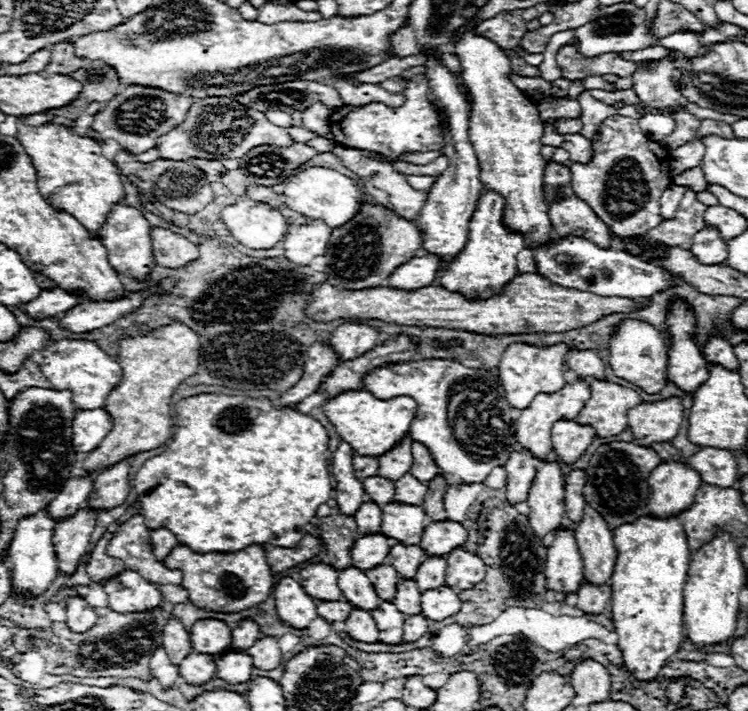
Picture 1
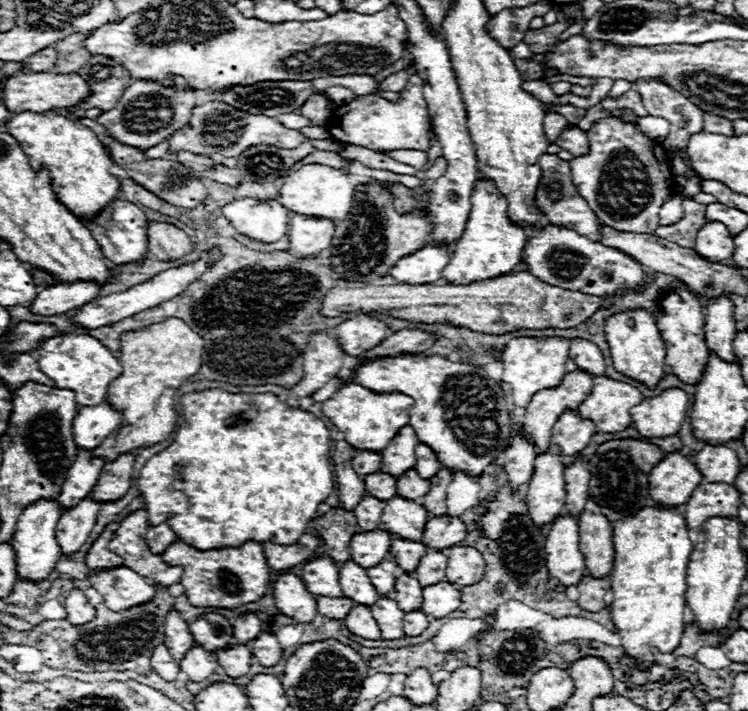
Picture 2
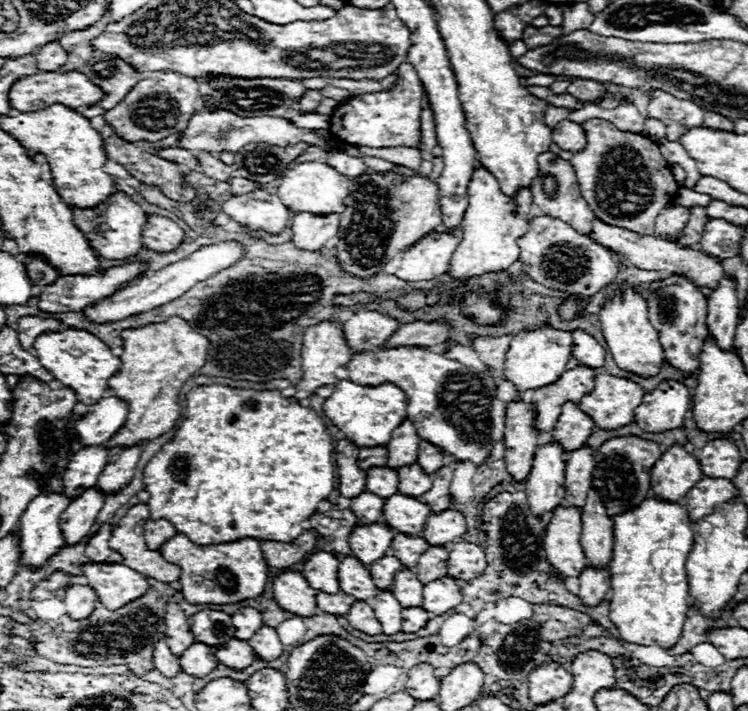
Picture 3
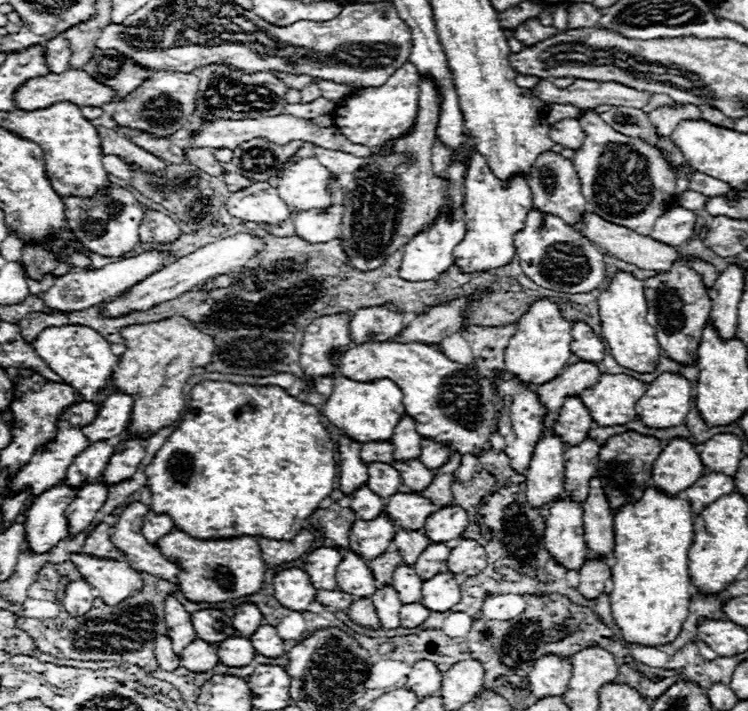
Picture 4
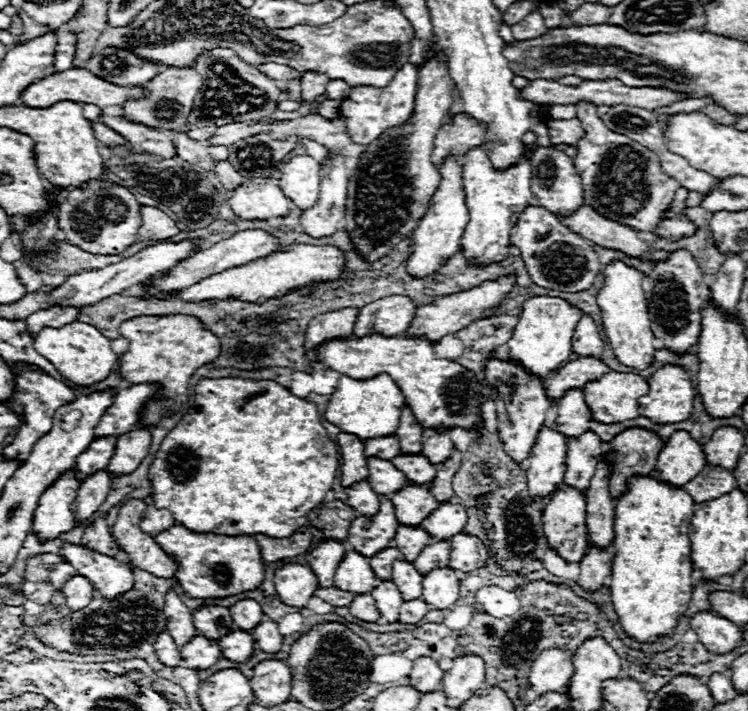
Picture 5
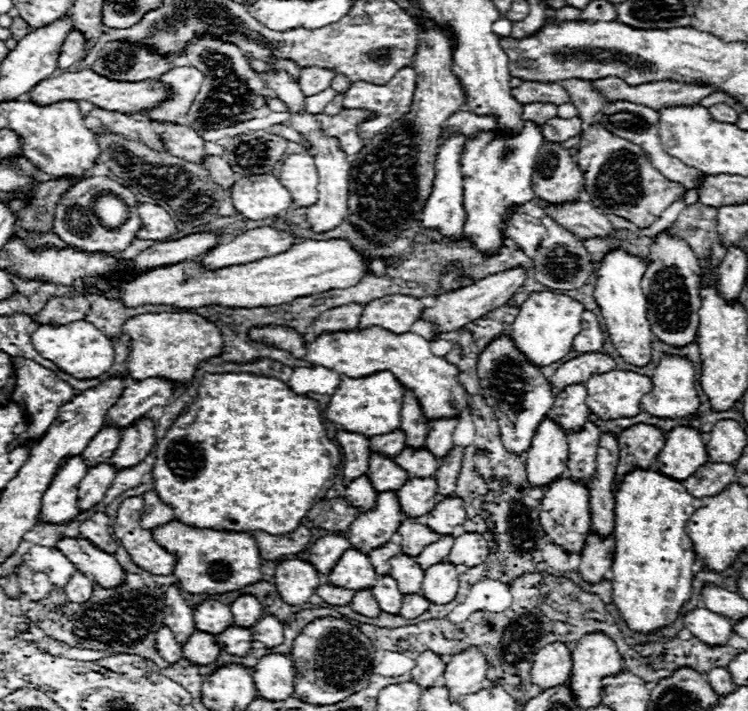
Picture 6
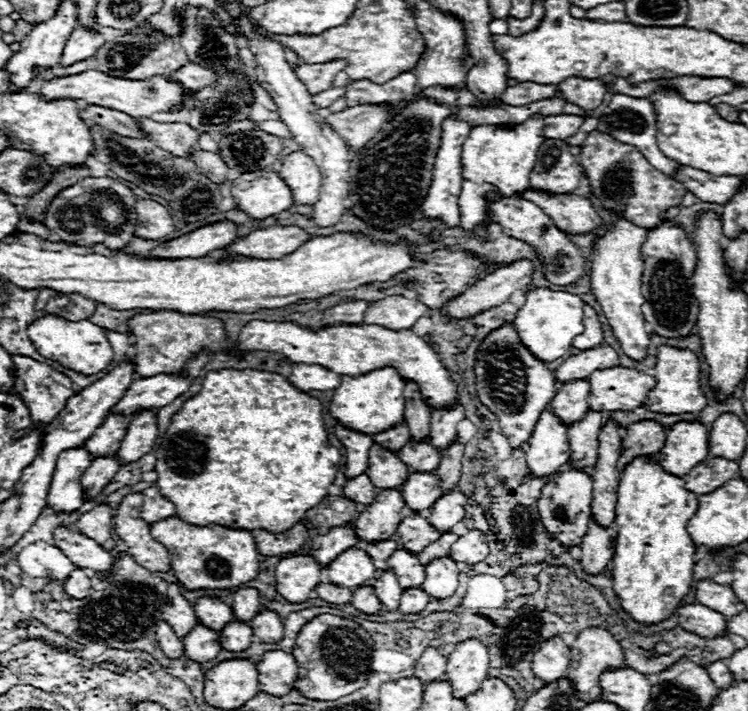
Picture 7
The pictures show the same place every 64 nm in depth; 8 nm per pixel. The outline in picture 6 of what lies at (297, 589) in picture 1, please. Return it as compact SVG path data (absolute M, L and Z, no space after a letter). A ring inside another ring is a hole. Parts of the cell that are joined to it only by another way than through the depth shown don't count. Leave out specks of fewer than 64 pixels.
M284 560L276 566L274 584L282 600L290 606L302 606L320 586L320 576L316 568L302 560Z

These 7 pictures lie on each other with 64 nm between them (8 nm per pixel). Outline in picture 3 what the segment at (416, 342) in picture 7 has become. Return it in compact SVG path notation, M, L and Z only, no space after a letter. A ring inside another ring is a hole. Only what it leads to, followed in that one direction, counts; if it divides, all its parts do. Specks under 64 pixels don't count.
M408 346L392 350L378 348L366 354L354 354L348 374L354 384L380 386L390 382L402 388L410 400L408 420L416 426L418 436L438 446L444 454L450 454L456 462L480 466L490 458L494 442L504 440L506 402L496 398L494 380L484 372L448 360L440 352Z

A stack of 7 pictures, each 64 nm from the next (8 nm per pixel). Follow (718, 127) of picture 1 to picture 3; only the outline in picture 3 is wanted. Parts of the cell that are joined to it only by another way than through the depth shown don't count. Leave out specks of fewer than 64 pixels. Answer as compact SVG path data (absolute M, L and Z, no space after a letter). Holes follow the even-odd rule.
M706 112L704 124L706 124L706 128L712 128L712 130L726 130L726 132L732 132L732 122L730 122L726 116L722 116L722 114Z

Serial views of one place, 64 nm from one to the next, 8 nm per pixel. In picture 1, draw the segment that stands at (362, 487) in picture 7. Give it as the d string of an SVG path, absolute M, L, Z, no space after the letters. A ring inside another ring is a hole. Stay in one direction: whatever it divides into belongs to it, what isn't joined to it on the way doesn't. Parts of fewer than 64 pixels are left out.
M366 502L358 508L358 512L354 514L354 520L358 524L360 534L378 534L382 524L382 510L374 502Z

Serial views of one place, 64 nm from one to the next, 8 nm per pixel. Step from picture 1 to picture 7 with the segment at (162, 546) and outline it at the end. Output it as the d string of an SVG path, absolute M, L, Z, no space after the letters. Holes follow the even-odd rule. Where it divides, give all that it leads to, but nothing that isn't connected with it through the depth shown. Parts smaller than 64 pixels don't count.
M156 486L144 490L142 494L144 494L144 504L142 504L140 516L142 516L142 520L146 520L146 524L154 524L158 520L166 520L166 518L174 516L174 504L168 502Z

